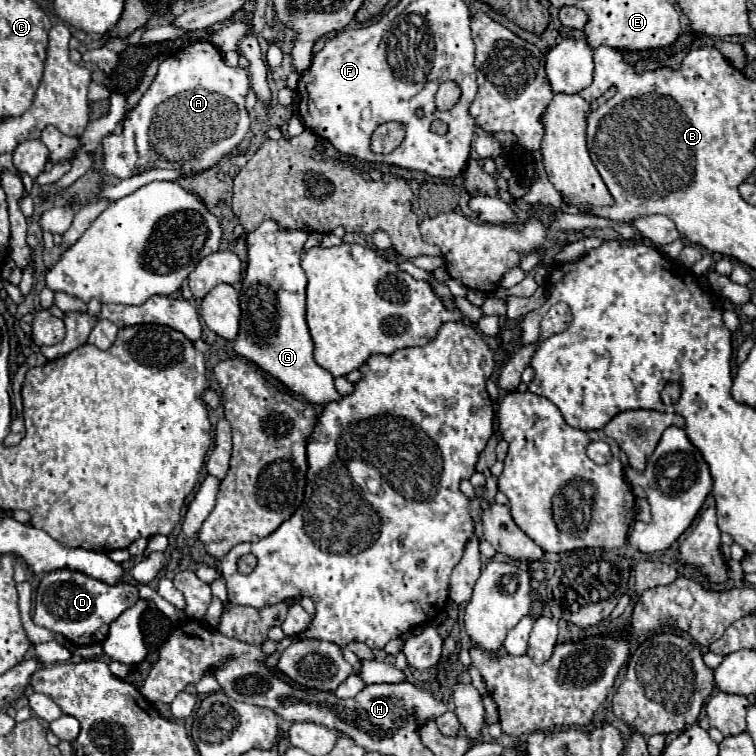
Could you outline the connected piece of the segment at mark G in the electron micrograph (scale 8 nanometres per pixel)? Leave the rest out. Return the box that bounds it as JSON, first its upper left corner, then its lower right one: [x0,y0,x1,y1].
[235,220,341,404]

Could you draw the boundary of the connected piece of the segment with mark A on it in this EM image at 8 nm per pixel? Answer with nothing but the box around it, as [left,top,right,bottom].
[103,42,249,178]

